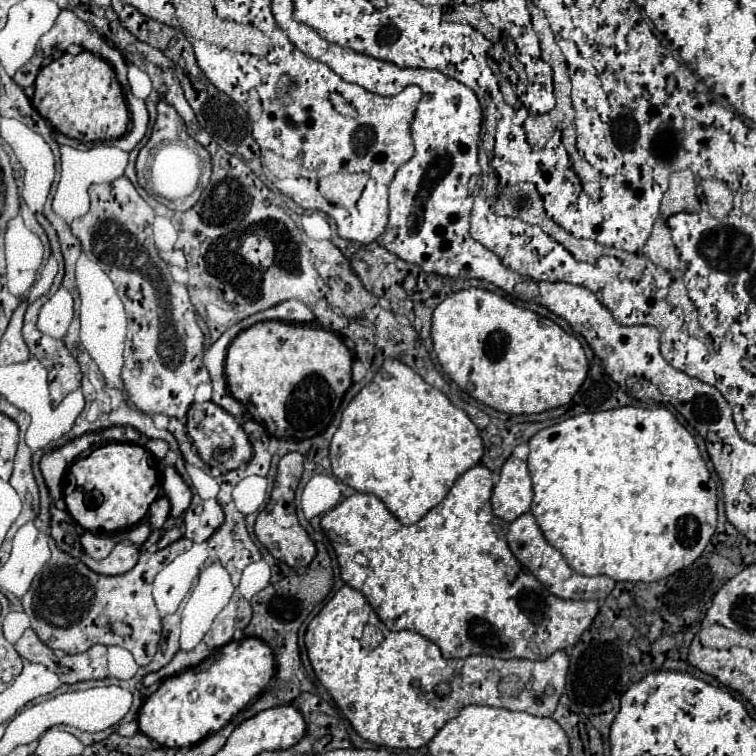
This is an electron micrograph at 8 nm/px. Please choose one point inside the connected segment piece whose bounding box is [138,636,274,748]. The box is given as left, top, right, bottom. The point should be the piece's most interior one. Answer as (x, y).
(187, 707)

